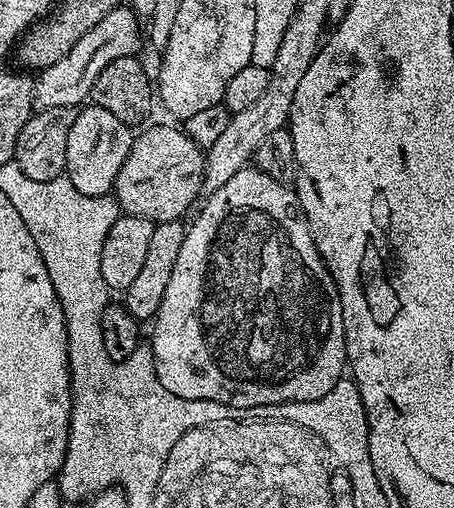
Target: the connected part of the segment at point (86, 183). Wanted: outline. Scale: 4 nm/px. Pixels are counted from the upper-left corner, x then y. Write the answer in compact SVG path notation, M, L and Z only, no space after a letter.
M90 102L76 111L76 122L68 133L68 158L66 159L66 179L85 196L109 196L114 191L116 174L128 158L128 150L134 144L135 133L131 125L120 122L108 110Z

